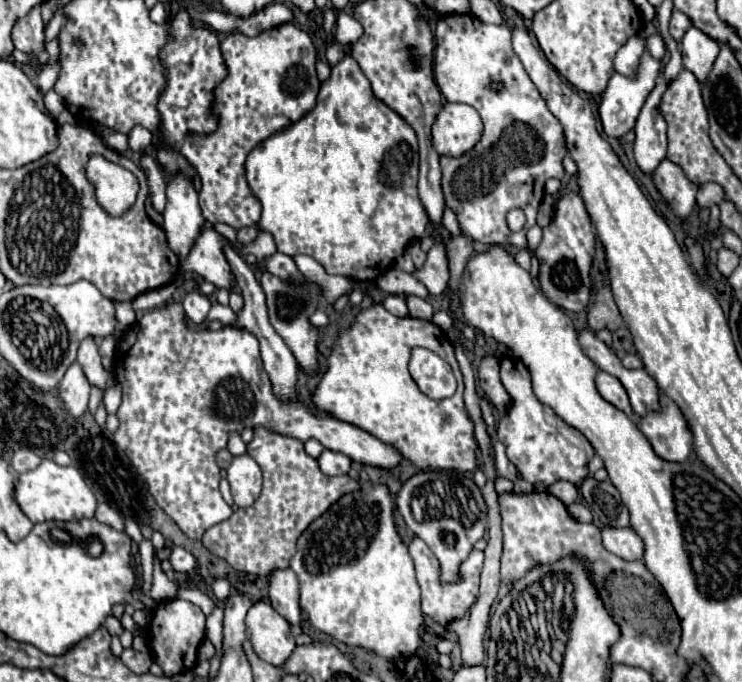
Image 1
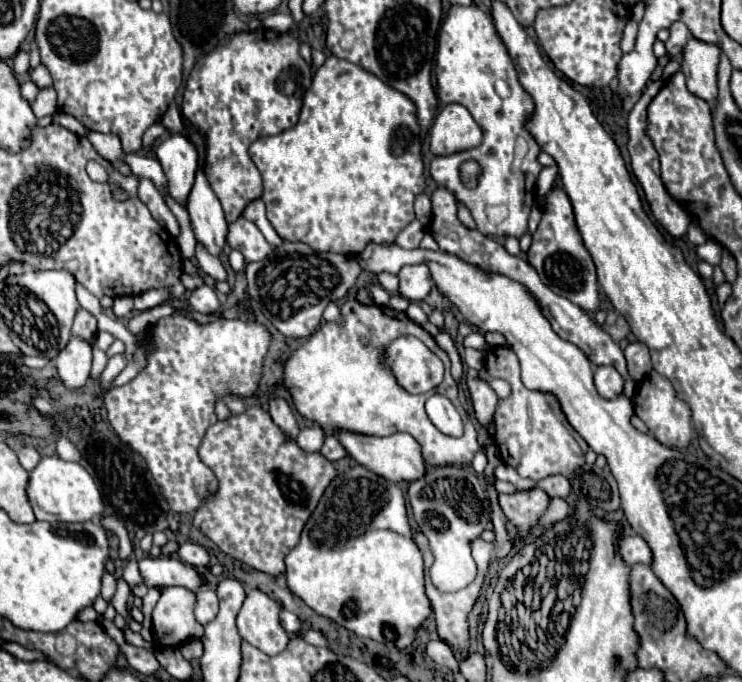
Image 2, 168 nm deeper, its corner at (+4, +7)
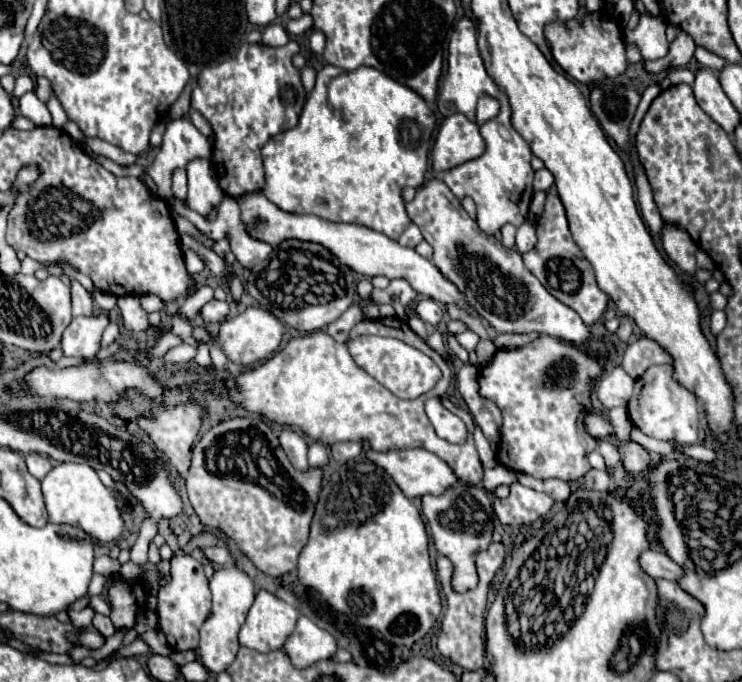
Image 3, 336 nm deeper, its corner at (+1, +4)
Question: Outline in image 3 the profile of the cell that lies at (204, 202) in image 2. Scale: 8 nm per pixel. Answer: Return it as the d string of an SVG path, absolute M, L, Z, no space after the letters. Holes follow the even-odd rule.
M194 159L186 167L188 173L188 207L202 217L208 217L212 209L224 199L222 189L212 177L208 159Z

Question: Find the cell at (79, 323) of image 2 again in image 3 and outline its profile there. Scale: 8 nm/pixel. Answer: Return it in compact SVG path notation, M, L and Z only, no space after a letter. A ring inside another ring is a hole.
M72 281L72 315L94 315L92 295L78 281Z

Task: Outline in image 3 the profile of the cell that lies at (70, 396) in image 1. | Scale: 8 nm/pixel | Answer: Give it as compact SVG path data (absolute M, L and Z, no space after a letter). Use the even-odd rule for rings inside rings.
M92 315L92 317L74 317L62 337L64 357L84 357L94 359L100 351L100 339L108 325L108 315Z

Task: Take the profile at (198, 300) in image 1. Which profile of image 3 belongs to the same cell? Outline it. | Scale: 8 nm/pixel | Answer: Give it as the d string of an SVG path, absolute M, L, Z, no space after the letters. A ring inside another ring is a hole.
M212 299L212 301L208 301L208 303L202 307L200 315L202 315L202 321L204 321L204 323L220 323L220 321L226 319L228 311L230 311L230 307L228 307L226 301Z

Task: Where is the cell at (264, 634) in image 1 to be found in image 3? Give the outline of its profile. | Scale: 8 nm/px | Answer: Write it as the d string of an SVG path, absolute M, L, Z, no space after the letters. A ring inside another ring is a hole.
M258 591L240 629L240 645L258 653L282 649L298 619L298 611L268 591Z

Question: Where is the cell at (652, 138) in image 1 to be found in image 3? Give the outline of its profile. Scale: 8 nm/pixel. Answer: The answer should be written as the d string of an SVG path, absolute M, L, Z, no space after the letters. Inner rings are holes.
M664 223L662 227L662 245L668 253L668 257L682 269L688 273L696 271L696 243L692 243L692 239L688 239L686 231L680 231L680 227L668 227L668 223Z

